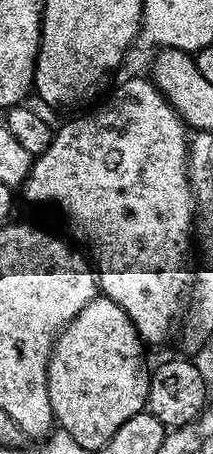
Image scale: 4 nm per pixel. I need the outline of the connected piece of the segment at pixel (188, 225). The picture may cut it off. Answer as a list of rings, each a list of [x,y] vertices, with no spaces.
[[[149,78],[126,79],[114,91],[114,100],[103,105],[99,111],[91,115],[82,115],[79,119],[70,119],[61,128],[54,132],[52,145],[44,149],[44,153],[37,156],[30,164],[30,172],[24,184],[26,199],[30,203],[54,203],[66,214],[66,219],[86,238],[90,246],[89,254],[96,264],[98,272],[98,286],[105,298],[116,301],[124,313],[134,323],[138,335],[143,344],[162,343],[175,330],[180,316],[184,311],[184,304],[188,299],[188,292],[192,287],[192,267],[190,271],[190,247],[192,251],[192,232],[196,227],[196,216],[194,213],[194,195],[190,192],[190,178],[186,172],[186,156],[188,154],[188,128],[182,122],[181,115],[172,104],[158,91],[158,87]]]

